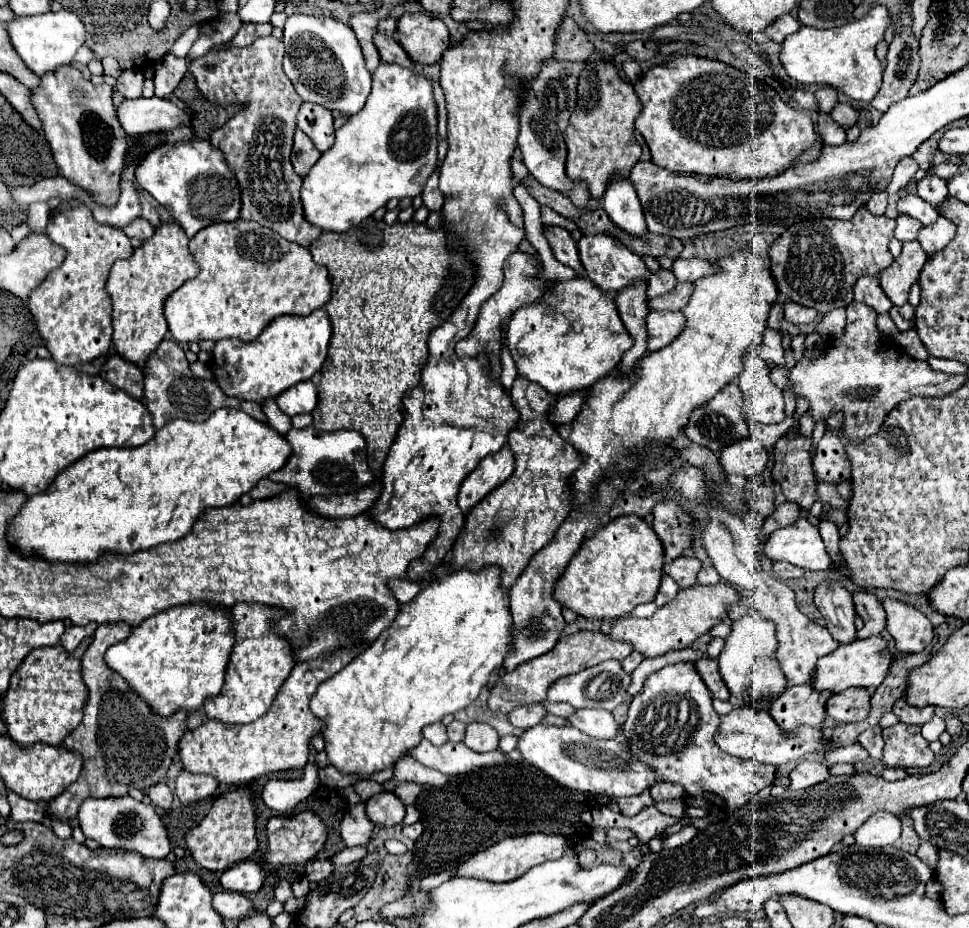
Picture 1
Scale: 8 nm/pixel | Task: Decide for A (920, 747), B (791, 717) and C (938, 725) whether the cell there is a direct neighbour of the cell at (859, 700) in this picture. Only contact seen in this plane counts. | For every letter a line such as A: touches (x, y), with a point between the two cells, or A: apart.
A: apart
B: touches (825, 704)
C: apart

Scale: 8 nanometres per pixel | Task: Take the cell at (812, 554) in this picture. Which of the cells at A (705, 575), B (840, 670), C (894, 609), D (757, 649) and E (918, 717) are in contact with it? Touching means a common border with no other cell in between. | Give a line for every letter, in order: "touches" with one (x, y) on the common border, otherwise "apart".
A: apart
B: apart
C: apart
D: apart
E: apart

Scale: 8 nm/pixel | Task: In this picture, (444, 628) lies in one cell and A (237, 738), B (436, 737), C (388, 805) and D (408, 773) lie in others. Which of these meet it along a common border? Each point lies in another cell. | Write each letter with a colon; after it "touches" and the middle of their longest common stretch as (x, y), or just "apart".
A: touches (322, 683)
B: touches (426, 725)
C: apart
D: touches (399, 760)

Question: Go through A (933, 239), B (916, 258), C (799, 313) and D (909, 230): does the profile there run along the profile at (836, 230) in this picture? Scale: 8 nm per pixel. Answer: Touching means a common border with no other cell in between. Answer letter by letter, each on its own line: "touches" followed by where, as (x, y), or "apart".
A: apart
B: touches (885, 267)
C: touches (803, 305)
D: touches (894, 228)

